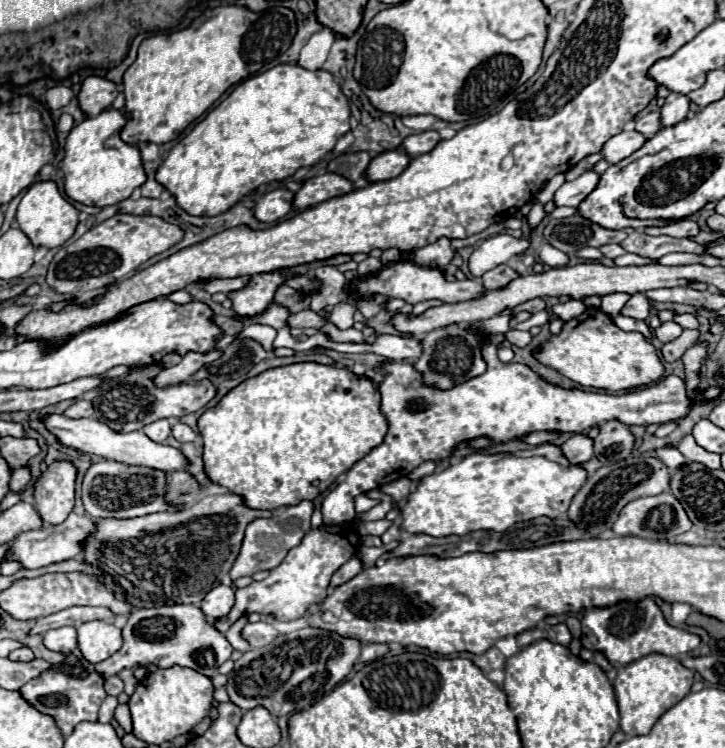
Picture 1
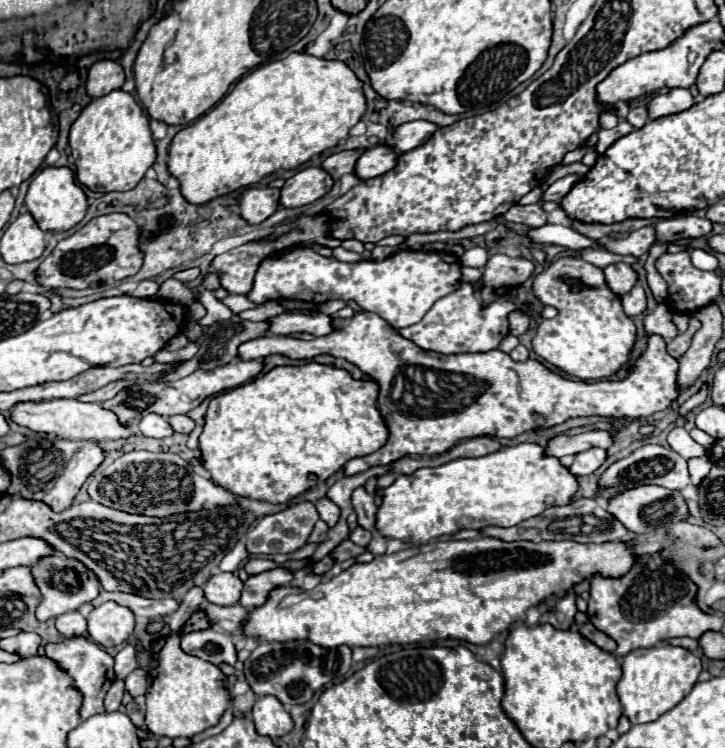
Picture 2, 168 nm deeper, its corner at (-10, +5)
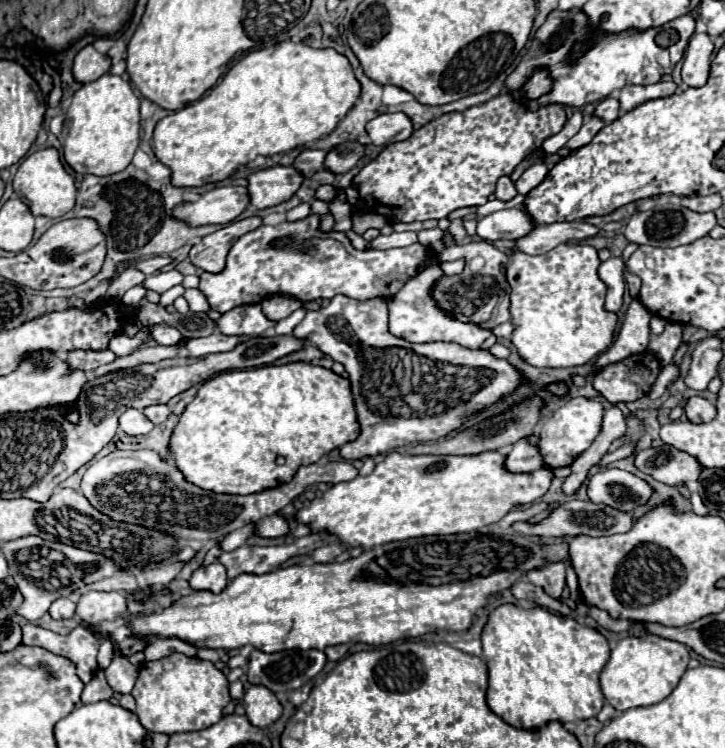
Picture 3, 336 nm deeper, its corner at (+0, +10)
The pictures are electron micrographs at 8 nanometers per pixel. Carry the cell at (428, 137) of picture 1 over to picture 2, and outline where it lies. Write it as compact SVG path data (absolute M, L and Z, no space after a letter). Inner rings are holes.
M409 121L409 123L403 123L399 127L395 127L393 131L393 139L395 139L395 149L399 153L405 153L405 151L411 151L419 145L423 145L433 133L437 131L437 127L429 121Z

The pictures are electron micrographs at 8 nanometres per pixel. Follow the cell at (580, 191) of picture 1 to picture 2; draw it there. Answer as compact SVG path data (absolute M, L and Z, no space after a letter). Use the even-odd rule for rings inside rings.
M565 175L565 177L557 179L555 183L551 183L551 185L543 191L541 199L543 199L543 201L555 201L555 203L559 203L559 201L571 191L571 187L573 187L579 179L581 179L579 175Z

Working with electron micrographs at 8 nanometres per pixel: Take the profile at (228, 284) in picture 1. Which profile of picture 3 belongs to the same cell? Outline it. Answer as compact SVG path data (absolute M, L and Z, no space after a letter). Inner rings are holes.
M155 256L155 258L149 258L149 260L141 260L135 266L141 272L145 272L147 276L153 276L155 272L161 272L167 264L173 264L173 258L169 258L169 256Z

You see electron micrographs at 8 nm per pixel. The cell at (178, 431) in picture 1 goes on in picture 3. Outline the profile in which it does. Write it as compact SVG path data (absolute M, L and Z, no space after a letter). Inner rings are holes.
M157 404L157 406L149 406L149 408L145 408L143 410L145 412L145 416L153 422L153 424L163 424L169 416L171 416L171 410L169 410L169 406L165 406L165 404Z

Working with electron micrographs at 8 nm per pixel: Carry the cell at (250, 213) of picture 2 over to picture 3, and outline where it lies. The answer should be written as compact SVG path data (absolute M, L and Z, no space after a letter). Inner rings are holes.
M219 186L205 192L199 202L185 202L173 216L185 220L189 226L229 224L245 212L251 198L245 186Z

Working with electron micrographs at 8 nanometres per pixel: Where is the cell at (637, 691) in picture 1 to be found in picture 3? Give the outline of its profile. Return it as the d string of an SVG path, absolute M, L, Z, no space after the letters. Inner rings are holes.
M647 634L643 638L627 636L617 642L609 662L601 672L603 696L617 712L641 706L653 706L665 700L675 690L675 686L681 680L681 674L685 674L687 670L689 658L691 658L689 648L679 642L655 634Z

